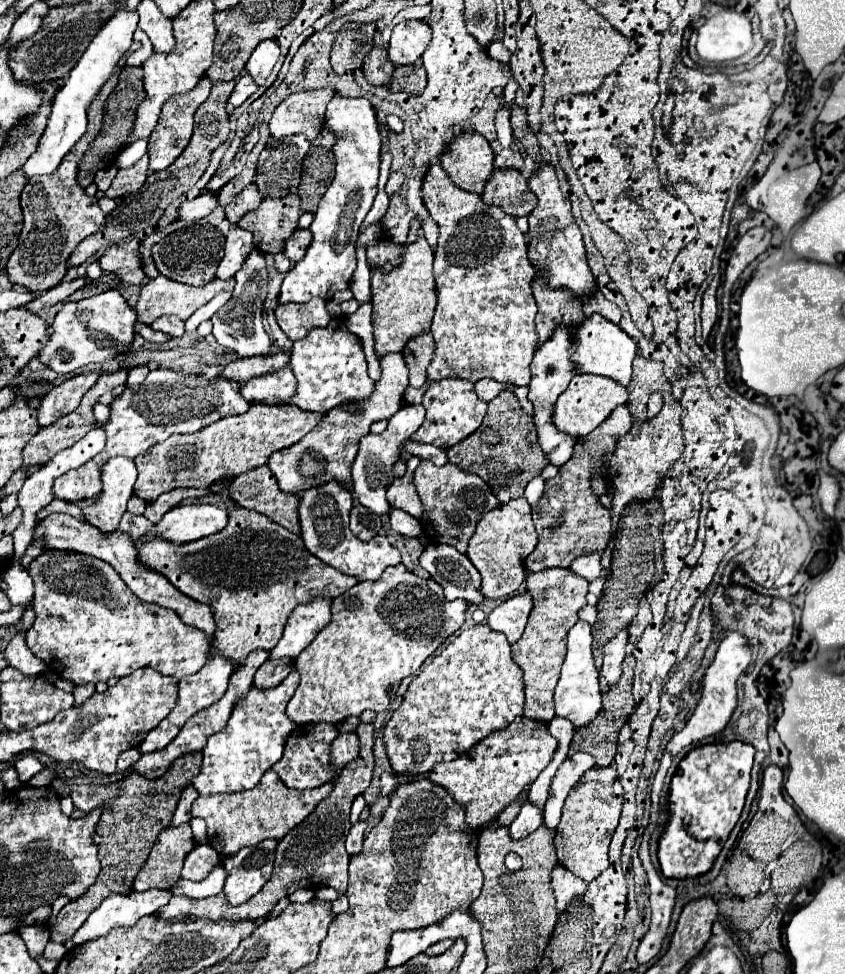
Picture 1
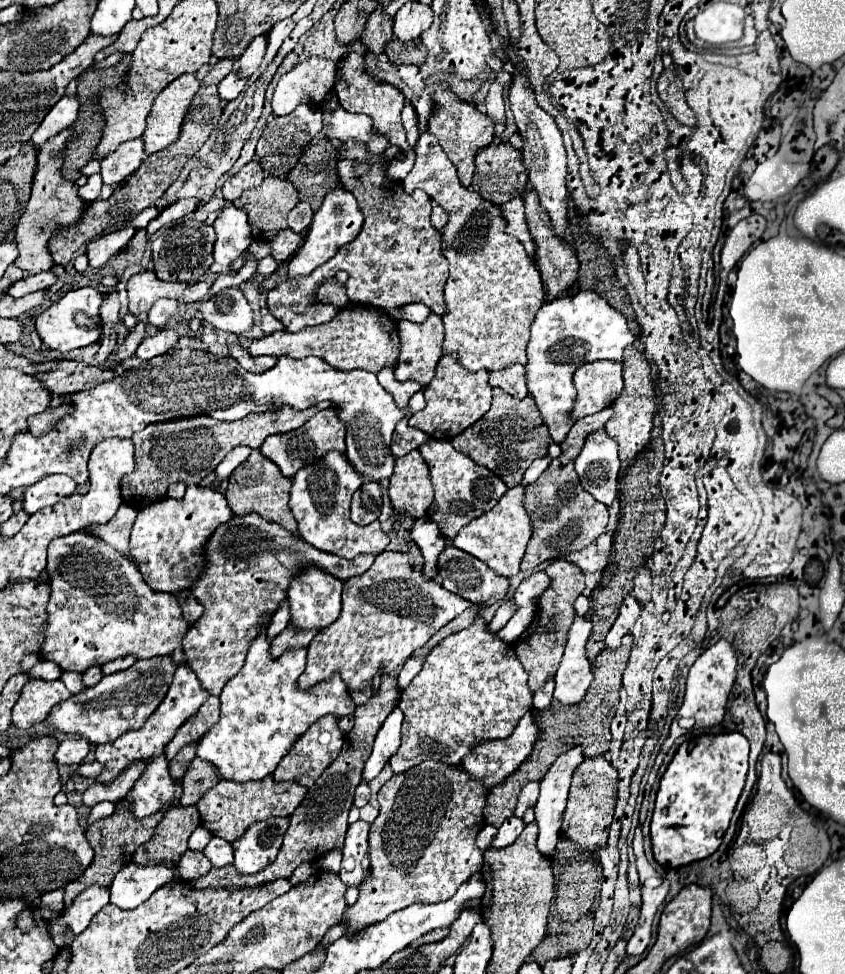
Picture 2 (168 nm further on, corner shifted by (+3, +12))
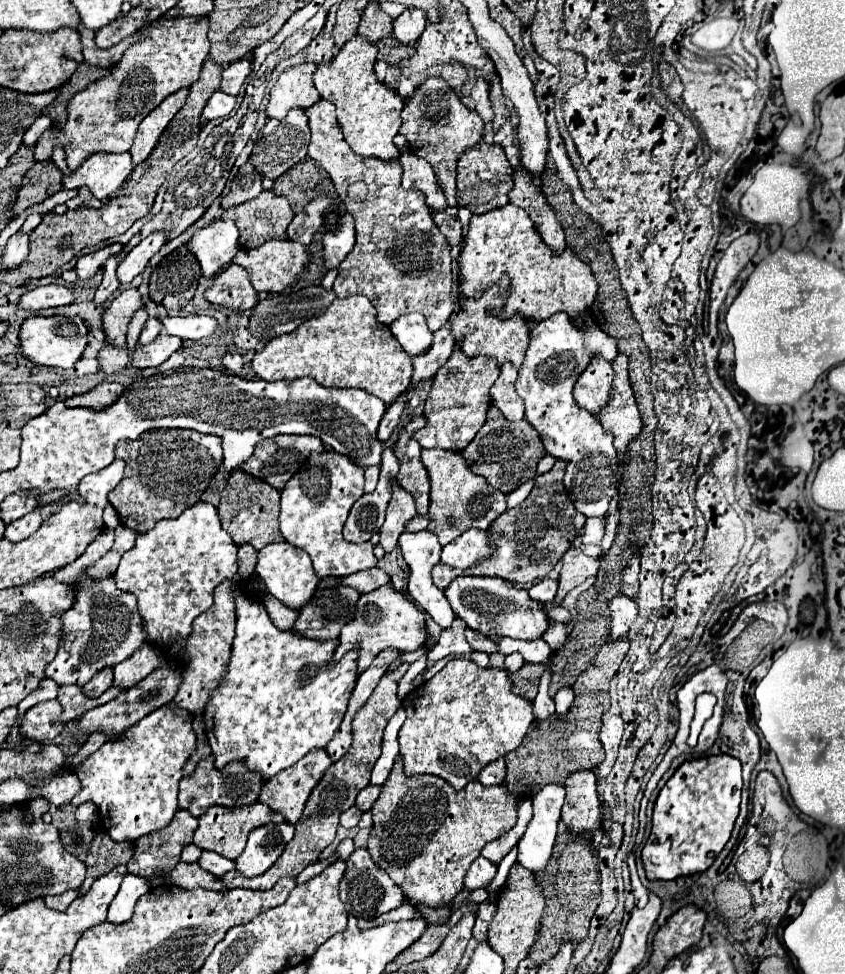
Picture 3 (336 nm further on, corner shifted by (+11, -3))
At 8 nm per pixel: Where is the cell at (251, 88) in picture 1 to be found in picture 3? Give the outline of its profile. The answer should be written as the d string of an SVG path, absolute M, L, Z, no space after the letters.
M215 91L213 95L211 95L211 99L207 101L207 105L205 105L205 109L203 109L203 119L223 119L223 117L227 117L229 113L231 113L231 109L233 109L233 105L235 105L235 97L233 95L227 95L227 93L223 93L223 91Z

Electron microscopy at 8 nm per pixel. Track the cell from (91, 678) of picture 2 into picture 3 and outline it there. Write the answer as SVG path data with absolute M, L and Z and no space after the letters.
M107 667L105 671L99 671L97 675L93 675L93 679L83 687L83 693L89 699L97 699L103 691L111 687L111 683L113 683L113 669Z

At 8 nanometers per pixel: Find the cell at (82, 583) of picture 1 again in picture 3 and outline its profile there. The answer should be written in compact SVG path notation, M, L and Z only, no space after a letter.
M105 529L93 543L89 543L83 555L79 555L73 563L51 573L51 577L61 579L61 583L75 587L75 601L71 609L61 615L63 631L57 655L45 667L45 675L53 679L57 685L83 687L95 673L99 673L105 667L115 667L117 663L129 659L135 649L147 643L147 631L137 609L137 597L133 597L129 591L117 589L113 575L103 579L87 575L87 567L111 549L113 539L115 531Z

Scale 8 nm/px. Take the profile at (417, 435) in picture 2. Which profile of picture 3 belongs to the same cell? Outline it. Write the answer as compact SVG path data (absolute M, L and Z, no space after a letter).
M387 445L383 451L381 475L377 489L369 495L363 495L351 507L351 513L343 527L343 537L349 543L369 541L373 533L377 533L385 521L385 509L391 499L391 479L395 479L399 471L399 461L393 453L393 445Z

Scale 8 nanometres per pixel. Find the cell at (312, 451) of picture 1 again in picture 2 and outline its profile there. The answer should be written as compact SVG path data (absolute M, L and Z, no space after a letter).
M331 408L319 412L317 416L313 416L309 422L305 422L301 428L297 428L293 432L269 436L263 442L263 446L259 448L259 452L265 454L271 462L275 462L279 466L281 474L287 476L287 478L291 478L303 466L321 460L329 450L345 452L345 424L341 424L335 410L331 410Z

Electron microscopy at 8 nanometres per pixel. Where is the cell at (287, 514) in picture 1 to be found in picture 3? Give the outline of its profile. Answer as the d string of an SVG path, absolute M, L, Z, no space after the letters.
M235 469L231 473L231 477L227 479L227 485L221 493L221 503L217 507L219 517L221 517L221 525L223 529L233 537L233 541L237 545L243 543L251 543L257 551L263 549L269 543L281 543L285 541L281 531L279 531L279 491L275 487L271 487L269 483L241 471Z

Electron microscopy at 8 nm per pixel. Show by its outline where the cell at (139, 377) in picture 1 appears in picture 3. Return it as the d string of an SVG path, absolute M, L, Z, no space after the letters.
M159 335L153 343L141 345L131 353L131 363L137 369L145 367L159 367L163 361L167 361L177 349L183 347L183 341L171 335Z

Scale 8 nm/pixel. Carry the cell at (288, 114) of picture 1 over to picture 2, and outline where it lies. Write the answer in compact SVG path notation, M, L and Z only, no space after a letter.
M313 56L293 66L281 76L271 106L275 116L285 116L297 108L297 104L307 104L309 108L321 108L325 96L335 86L337 64L329 58Z

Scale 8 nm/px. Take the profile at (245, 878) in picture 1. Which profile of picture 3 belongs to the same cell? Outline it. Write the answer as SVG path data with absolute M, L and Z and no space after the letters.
M269 823L249 833L245 851L235 859L235 871L243 877L257 877L265 873L283 853L287 841L293 839L295 827L291 823Z

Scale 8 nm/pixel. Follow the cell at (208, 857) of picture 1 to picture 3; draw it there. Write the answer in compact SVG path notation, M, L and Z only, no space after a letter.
M179 861L177 867L171 871L169 881L185 891L191 889L215 889L215 891L225 891L225 887L221 887L221 883L217 883L217 877L209 875L207 871L203 871L197 863L183 863Z

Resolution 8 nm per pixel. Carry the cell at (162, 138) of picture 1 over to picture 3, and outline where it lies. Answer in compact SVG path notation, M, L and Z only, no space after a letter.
M181 89L173 95L169 95L169 99L165 99L165 103L161 103L161 107L155 107L155 111L151 111L151 115L147 115L143 119L143 123L135 135L135 143L131 147L133 165L143 163L149 157L149 153L153 153L161 133L165 131L169 121L175 117L175 113L183 107L187 95L189 95L187 89Z

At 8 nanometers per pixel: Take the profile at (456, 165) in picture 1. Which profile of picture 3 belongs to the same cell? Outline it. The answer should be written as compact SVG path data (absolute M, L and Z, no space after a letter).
M429 77L411 99L407 99L403 109L403 125L399 129L401 135L409 139L409 147L415 155L421 155L427 159L435 175L445 191L449 207L457 207L457 187L455 187L455 171L459 157L469 149L477 147L483 139L483 121L475 111L469 111L459 97L451 91L451 87L439 79Z

